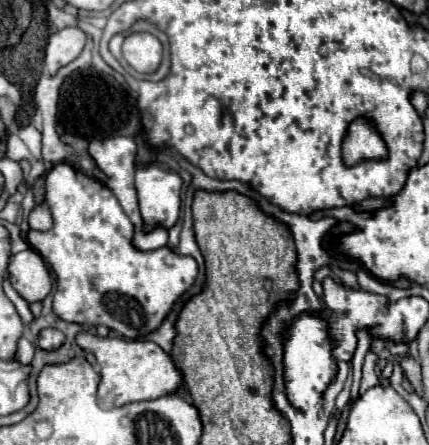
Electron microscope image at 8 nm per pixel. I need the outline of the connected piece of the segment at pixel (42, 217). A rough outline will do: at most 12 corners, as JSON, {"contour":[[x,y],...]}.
{"contour":[[47,204],[29,214],[29,228],[47,232],[53,226]]}

